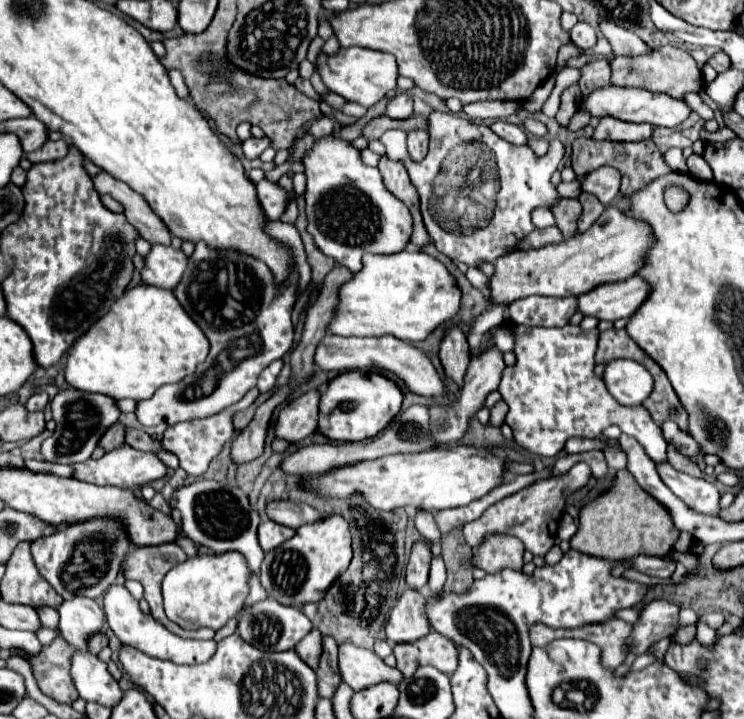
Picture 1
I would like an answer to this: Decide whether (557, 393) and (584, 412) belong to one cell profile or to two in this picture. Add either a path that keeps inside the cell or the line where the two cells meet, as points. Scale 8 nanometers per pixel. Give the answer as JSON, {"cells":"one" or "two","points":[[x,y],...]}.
{"cells":"one","points":[[569,403]]}

